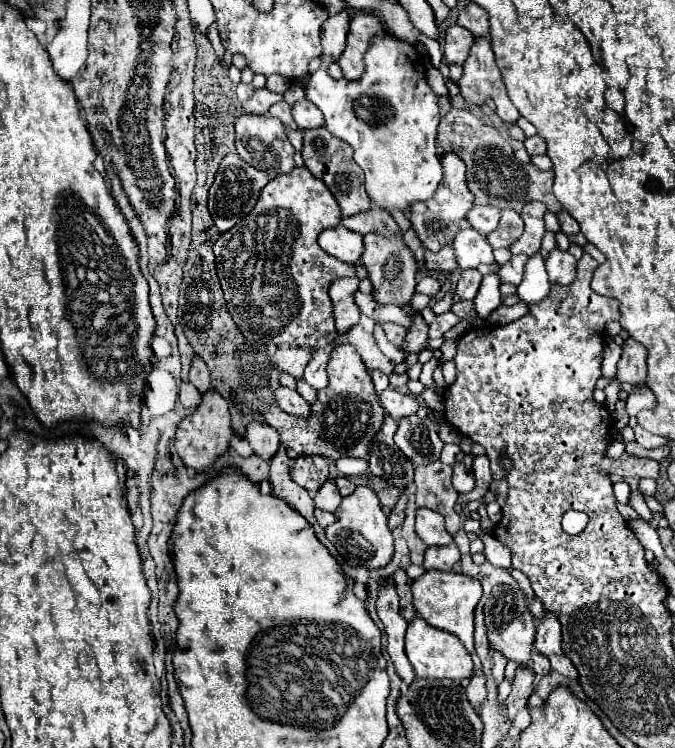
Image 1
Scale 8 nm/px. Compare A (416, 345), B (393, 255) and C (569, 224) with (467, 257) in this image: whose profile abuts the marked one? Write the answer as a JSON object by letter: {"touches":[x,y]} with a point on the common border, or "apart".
{"A":"apart","B":"apart","C":"apart"}

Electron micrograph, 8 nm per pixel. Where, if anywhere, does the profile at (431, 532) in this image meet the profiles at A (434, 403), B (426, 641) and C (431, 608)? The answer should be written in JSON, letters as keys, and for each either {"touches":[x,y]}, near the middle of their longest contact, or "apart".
{"A":"apart","B":"apart","C":"apart"}

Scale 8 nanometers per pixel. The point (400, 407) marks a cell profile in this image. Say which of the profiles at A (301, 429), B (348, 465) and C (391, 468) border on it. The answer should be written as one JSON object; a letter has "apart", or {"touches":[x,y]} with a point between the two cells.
{"A":{"touches":[381,405]},"B":"apart","C":{"touches":[391,416]}}

